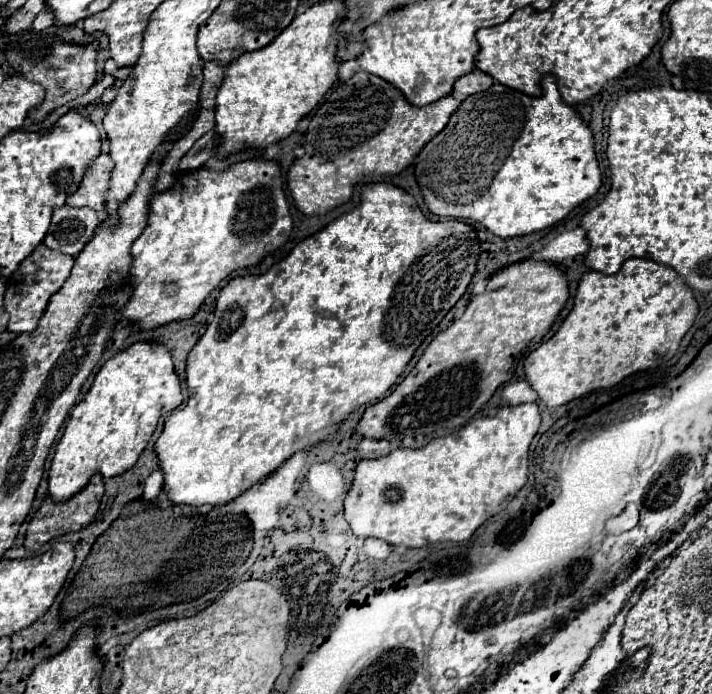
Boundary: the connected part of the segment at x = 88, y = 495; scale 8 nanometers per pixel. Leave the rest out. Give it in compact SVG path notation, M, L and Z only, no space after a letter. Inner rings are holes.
M94 475L92 481L88 483L88 487L84 487L76 497L72 497L72 499L68 499L64 503L52 503L50 499L46 499L42 503L42 507L38 509L38 513L32 517L30 525L28 525L24 547L30 549L30 551L38 551L44 543L52 541L54 537L60 537L60 535L70 533L70 531L80 531L82 527L92 523L94 515L98 513L102 495L104 495L104 479L102 479L102 475Z

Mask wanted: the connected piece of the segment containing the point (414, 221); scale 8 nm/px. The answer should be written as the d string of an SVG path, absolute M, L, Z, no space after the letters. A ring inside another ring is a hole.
M374 183L374 185L364 187L362 203L356 209L352 209L350 213L344 213L320 233L298 243L294 251L284 261L274 265L270 271L258 277L250 275L250 277L236 277L234 281L230 281L216 299L214 321L208 325L206 333L188 353L186 385L188 385L190 397L186 401L186 407L166 417L164 431L154 445L160 469L164 473L166 497L174 505L190 505L190 507L226 505L234 501L236 497L240 497L244 491L248 491L252 485L272 475L294 453L312 449L314 445L332 439L338 433L342 421L354 409L382 399L384 393L396 383L396 379L402 375L402 371L406 369L408 361L412 359L420 343L436 329L436 325L444 319L444 315L464 295L476 271L478 255L480 255L480 241L476 237L476 231L470 225L462 221L432 223L424 219L424 215L418 211L418 205L410 193L390 183Z

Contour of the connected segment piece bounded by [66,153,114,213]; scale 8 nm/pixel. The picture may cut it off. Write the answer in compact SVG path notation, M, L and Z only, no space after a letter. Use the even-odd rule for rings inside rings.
M100 153L98 159L88 167L78 191L66 199L68 205L72 207L90 207L96 213L104 211L104 193L110 183L110 173L112 173L112 159L108 153Z

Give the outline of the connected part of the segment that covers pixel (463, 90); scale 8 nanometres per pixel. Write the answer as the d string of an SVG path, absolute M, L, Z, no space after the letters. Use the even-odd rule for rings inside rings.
M474 69L472 73L468 75L462 75L456 85L454 85L454 91L462 97L468 97L468 95L474 95L474 93L480 93L480 91L486 91L488 87L492 87L494 79L478 69Z

